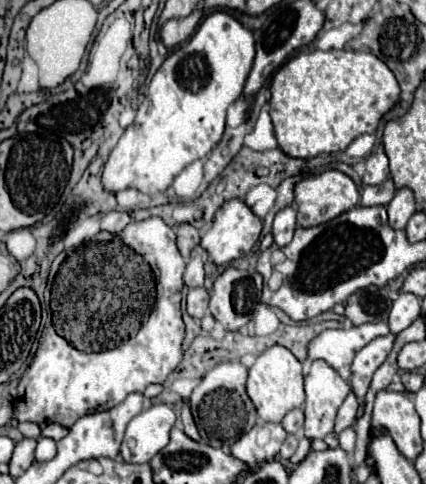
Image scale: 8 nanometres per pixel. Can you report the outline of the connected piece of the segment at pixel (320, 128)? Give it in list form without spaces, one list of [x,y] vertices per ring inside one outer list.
[[[310,51],[292,57],[272,77],[270,117],[280,149],[298,159],[344,151],[356,137],[374,133],[382,115],[400,101],[400,87],[384,61],[370,51]]]

